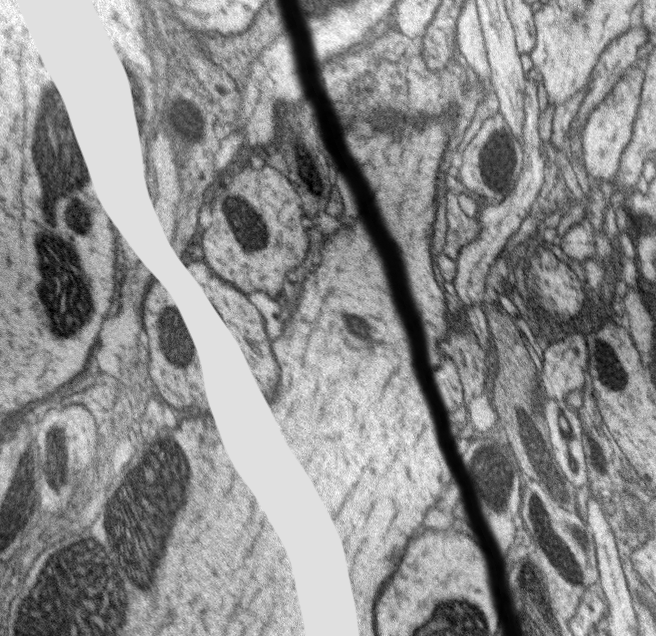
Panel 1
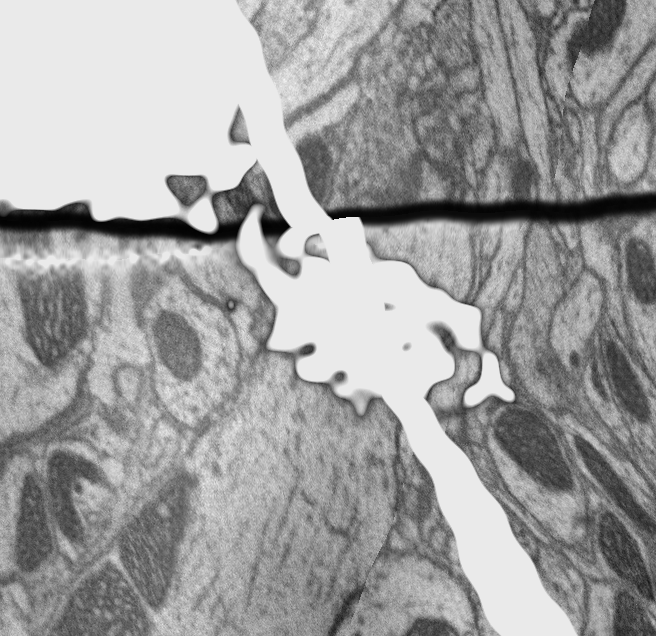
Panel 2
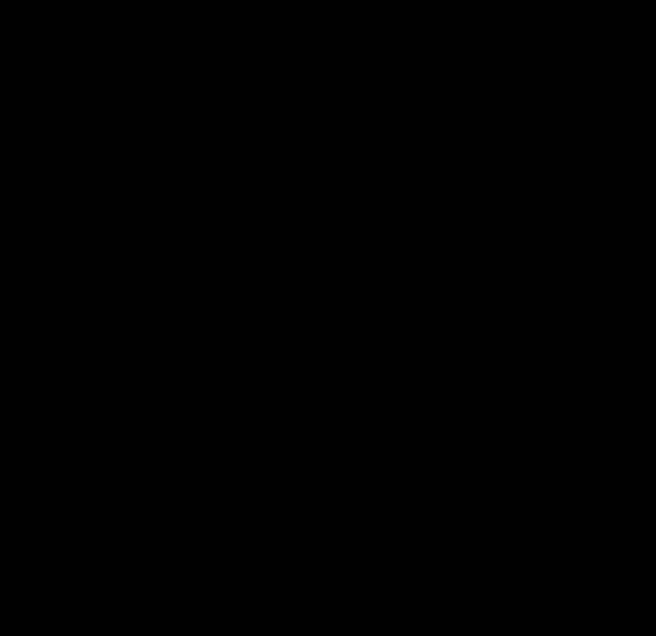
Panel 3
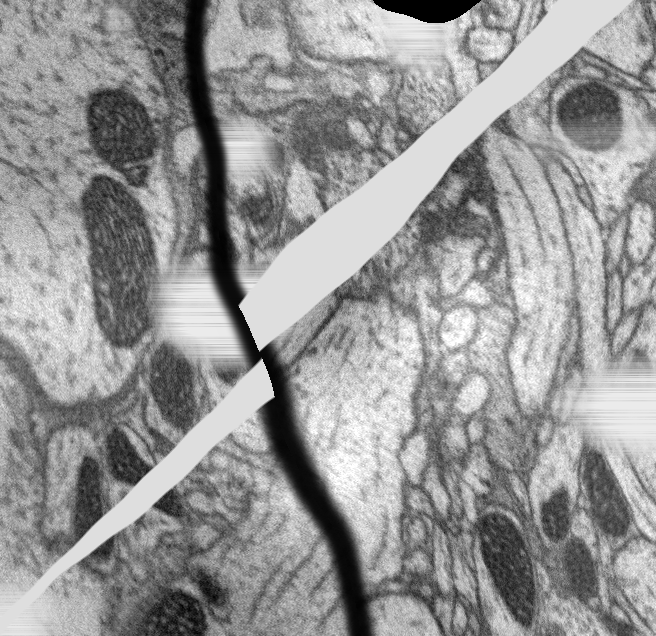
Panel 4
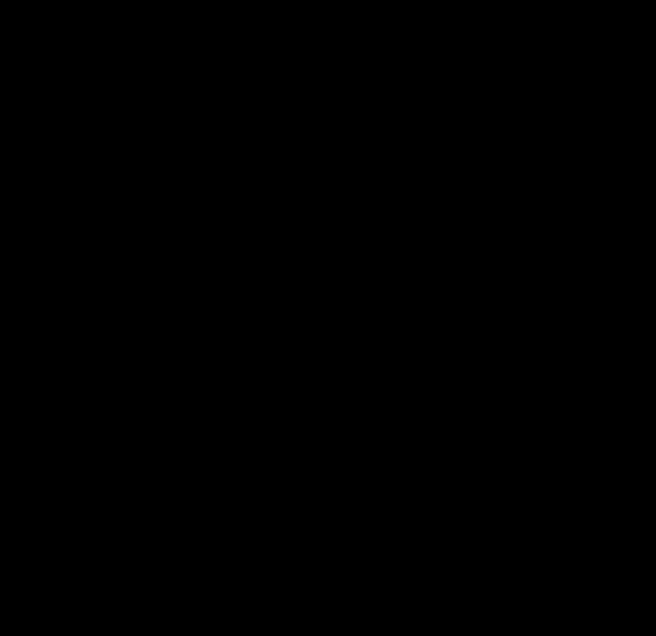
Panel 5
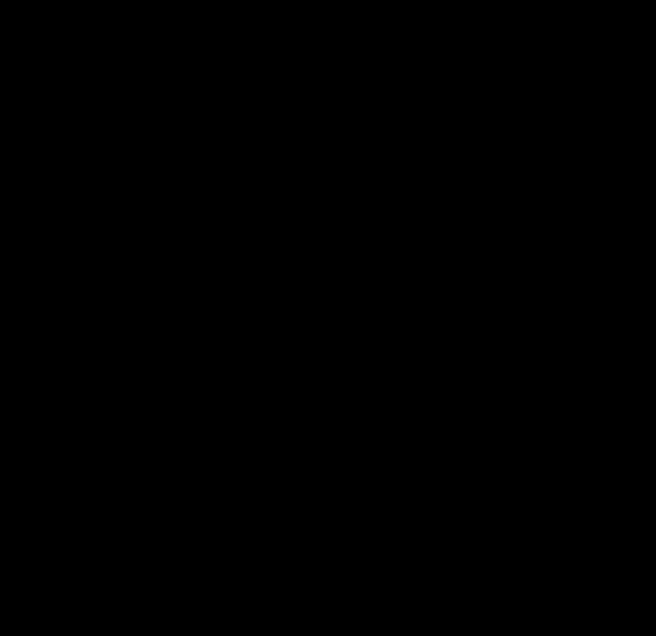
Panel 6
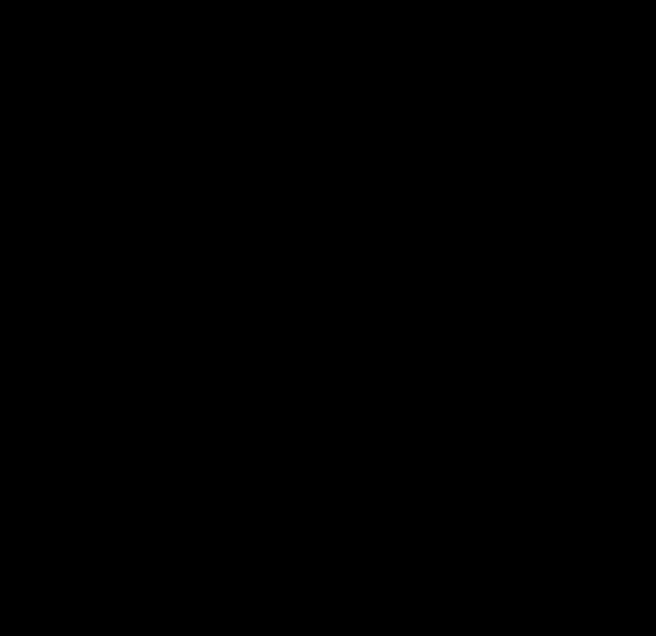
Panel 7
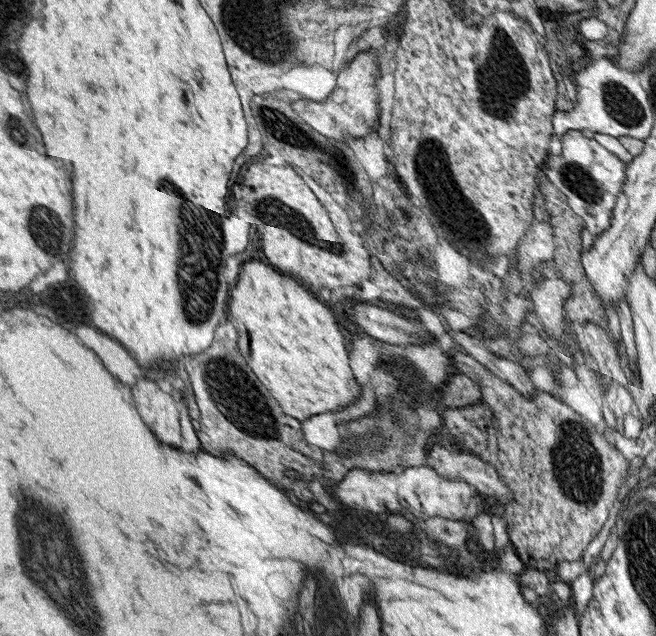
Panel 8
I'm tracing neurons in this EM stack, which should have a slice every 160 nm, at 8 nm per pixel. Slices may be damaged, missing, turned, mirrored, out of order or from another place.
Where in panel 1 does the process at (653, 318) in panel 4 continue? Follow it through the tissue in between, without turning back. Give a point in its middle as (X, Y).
(639, 420)

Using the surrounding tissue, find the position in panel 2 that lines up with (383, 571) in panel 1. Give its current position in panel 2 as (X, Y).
(339, 612)

